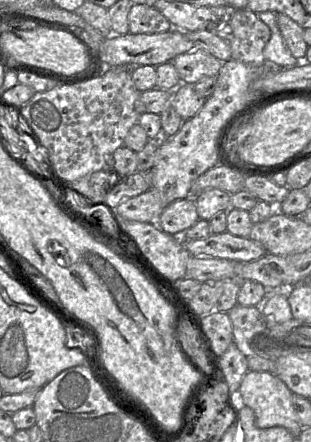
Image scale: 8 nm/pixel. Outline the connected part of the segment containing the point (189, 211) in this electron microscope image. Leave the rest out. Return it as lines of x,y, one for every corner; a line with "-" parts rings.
187,197
165,207
155,223
165,233
175,235
190,228
198,220
194,197

